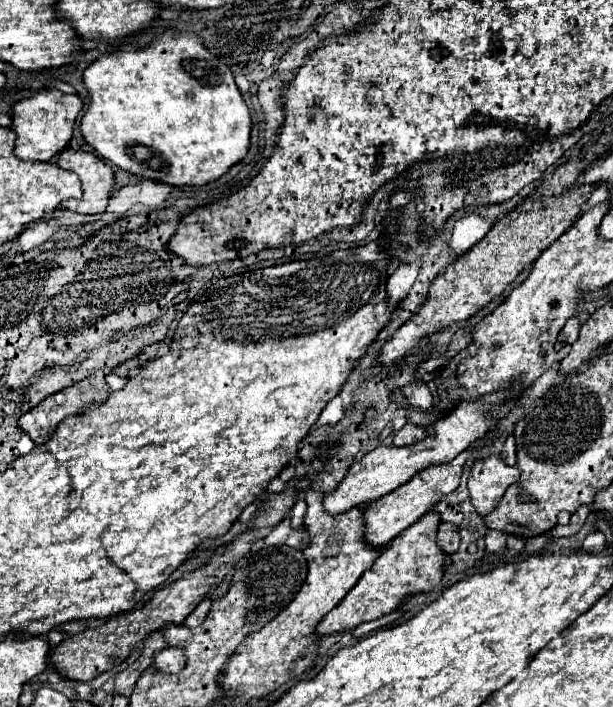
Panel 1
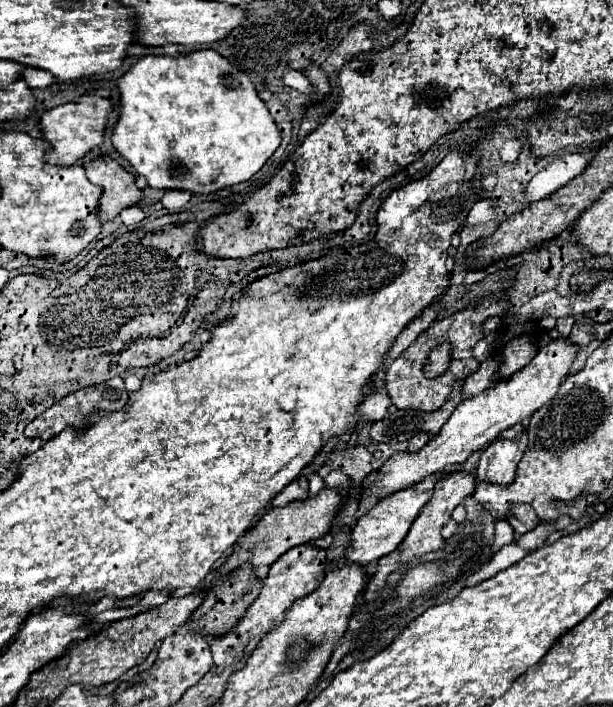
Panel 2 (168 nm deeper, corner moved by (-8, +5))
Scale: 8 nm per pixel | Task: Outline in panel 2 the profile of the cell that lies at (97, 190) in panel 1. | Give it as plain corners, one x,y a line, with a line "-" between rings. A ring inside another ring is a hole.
102,156
94,164
86,166
86,176
92,184
100,184
104,188
98,212
102,222
114,220
124,208
136,206
144,196
136,186
136,178
110,156

